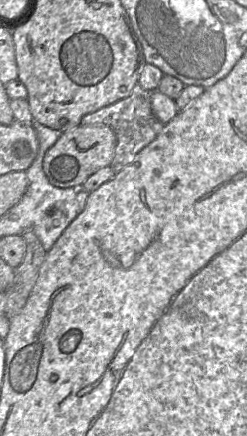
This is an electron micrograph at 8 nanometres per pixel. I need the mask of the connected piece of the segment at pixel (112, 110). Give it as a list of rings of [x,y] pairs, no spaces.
[[[137,84],[131,94],[117,102],[85,115],[80,125],[106,124],[116,135],[117,144],[110,167],[115,173],[131,163],[135,156],[150,144],[162,131],[162,124],[153,114],[150,102],[151,92]]]

